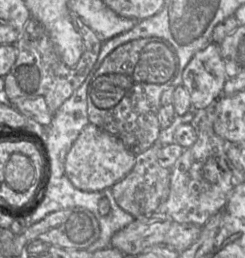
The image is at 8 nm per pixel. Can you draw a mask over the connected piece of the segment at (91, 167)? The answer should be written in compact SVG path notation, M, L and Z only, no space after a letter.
M93 124L83 128L65 159L65 174L79 190L102 191L121 181L134 167L136 155L115 136Z

